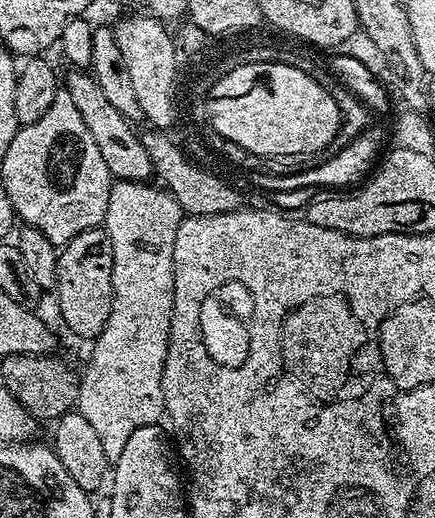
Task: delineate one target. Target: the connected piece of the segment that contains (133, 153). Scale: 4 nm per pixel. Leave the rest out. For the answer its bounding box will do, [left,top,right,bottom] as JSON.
[64,70,154,181]

